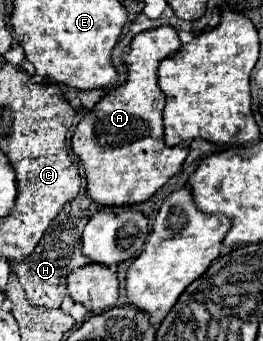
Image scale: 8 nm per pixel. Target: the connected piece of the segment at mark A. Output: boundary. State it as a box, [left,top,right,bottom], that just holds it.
[72,26,188,206]

